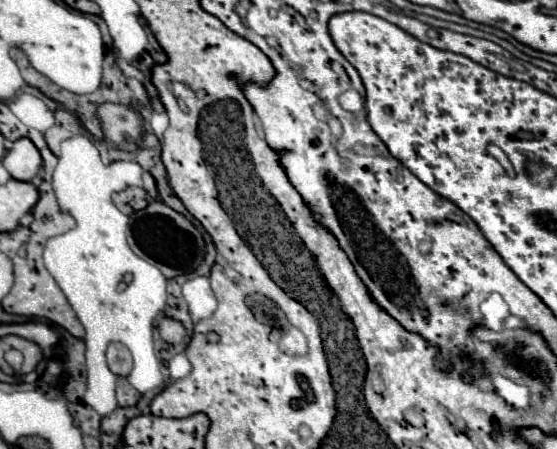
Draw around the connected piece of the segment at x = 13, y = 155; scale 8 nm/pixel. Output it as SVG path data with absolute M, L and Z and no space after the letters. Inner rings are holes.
M21 137L13 143L13 147L3 157L5 169L11 173L13 179L19 181L33 181L37 171L43 165L39 149L33 145L29 137Z

